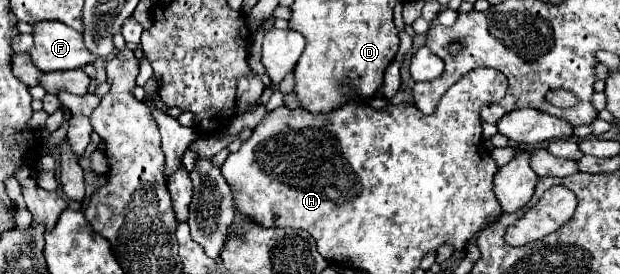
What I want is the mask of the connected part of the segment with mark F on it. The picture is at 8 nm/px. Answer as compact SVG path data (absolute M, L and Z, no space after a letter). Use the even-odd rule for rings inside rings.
M43 20L33 24L35 44L29 52L33 64L41 72L75 70L91 64L95 56L85 48L81 32L59 24L59 20Z

